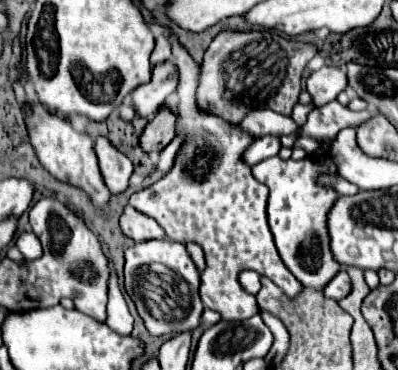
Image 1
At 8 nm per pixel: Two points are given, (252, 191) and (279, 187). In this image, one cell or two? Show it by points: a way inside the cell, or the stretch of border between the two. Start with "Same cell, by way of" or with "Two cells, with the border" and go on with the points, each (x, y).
Two cells, with the border (251, 166), (254, 177), (260, 183), (267, 185), (269, 189), (267, 220), (279, 256), (287, 267)

